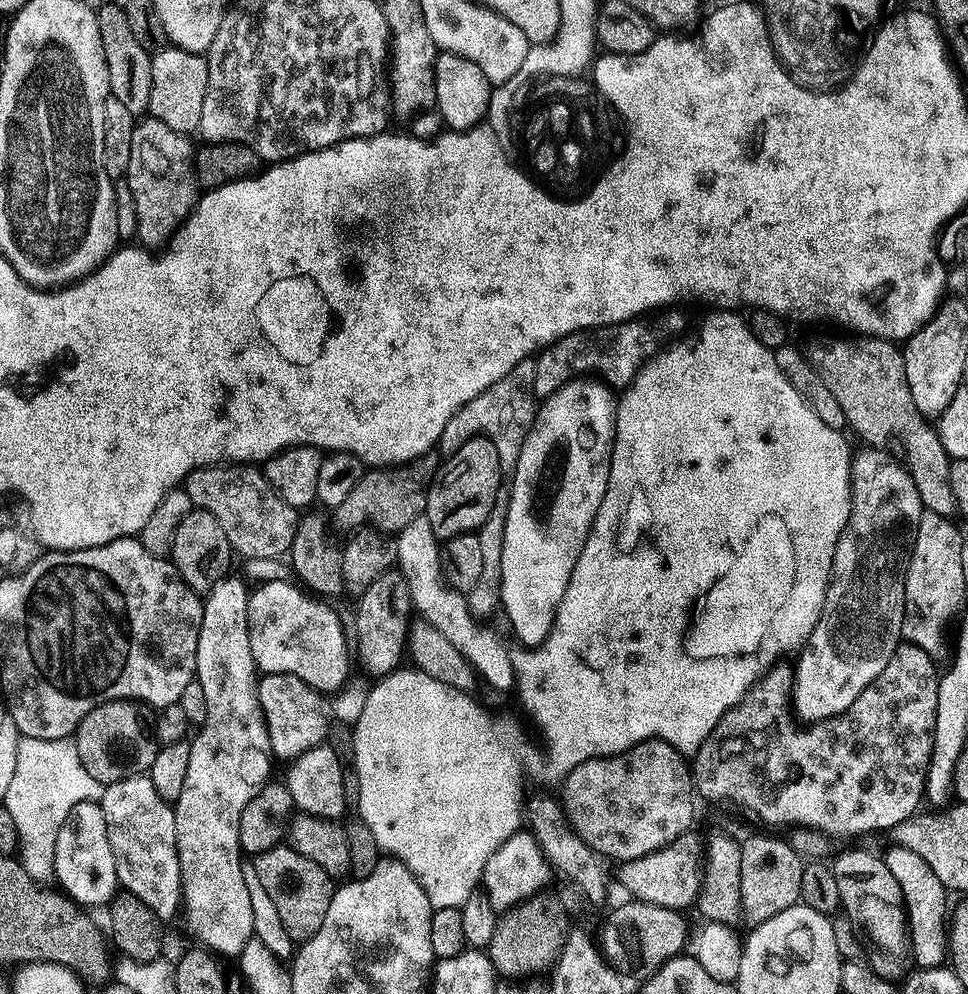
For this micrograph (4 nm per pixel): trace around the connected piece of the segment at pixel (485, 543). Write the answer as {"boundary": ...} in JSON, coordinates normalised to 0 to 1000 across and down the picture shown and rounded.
{"boundary":[[[546,360],[535,364],[535,368],[531,368],[531,372],[523,376],[523,380],[514,380],[514,384],[498,392],[494,400],[486,400],[486,404],[474,410],[463,426],[461,443],[464,443],[467,449],[477,448],[491,439],[500,439],[506,445],[510,445],[510,453],[514,453],[517,466],[514,501],[510,505],[510,513],[506,513],[506,521],[502,521],[502,525],[494,533],[500,554],[498,581],[494,581],[494,586],[490,586],[488,593],[481,597],[485,610],[496,622],[504,622],[508,615],[517,612],[517,562],[523,533],[523,513],[527,509],[527,493],[531,473],[535,469],[535,457],[539,457],[543,437],[550,431],[556,413],[556,399],[552,394],[553,375],[553,361]]]}

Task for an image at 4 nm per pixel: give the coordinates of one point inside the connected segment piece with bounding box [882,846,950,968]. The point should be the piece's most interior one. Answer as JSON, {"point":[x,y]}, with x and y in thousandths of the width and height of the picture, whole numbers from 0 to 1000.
{"point":[956,904]}

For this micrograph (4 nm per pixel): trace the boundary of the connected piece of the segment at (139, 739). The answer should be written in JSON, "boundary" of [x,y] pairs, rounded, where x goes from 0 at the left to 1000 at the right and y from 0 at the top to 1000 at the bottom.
{"boundary":[[[119,704],[93,714],[89,722],[80,730],[76,737],[76,747],[81,755],[81,763],[85,763],[85,771],[93,783],[97,783],[105,790],[117,789],[129,785],[131,781],[147,781],[157,773],[157,768],[163,756],[158,729],[148,720],[146,709],[140,706]]]}

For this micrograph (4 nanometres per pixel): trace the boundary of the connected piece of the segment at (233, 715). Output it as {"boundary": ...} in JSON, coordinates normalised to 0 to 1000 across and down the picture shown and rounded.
{"boundary":[[[237,577],[231,580],[231,582],[226,584],[222,590],[219,591],[215,595],[215,597],[210,601],[211,606],[211,617],[209,618],[209,630],[205,634],[205,658],[202,659],[202,678],[200,684],[208,688],[210,697],[213,698],[213,724],[211,726],[210,731],[206,733],[199,739],[196,744],[196,771],[192,775],[192,788],[188,791],[188,799],[184,799],[184,803],[180,807],[180,816],[182,819],[182,854],[184,855],[184,867],[186,868],[186,883],[188,886],[188,907],[189,910],[193,913],[196,913],[194,918],[194,926],[198,929],[198,934],[204,938],[205,941],[208,942],[209,945],[212,946],[210,949],[214,951],[216,955],[219,955],[222,959],[229,958],[233,962],[240,962],[240,964],[247,963],[247,960],[250,955],[254,952],[254,948],[258,945],[261,945],[262,942],[262,914],[258,911],[258,895],[254,895],[254,883],[252,882],[252,874],[254,872],[253,866],[250,864],[250,858],[248,856],[248,828],[250,827],[250,817],[254,815],[254,811],[258,806],[263,803],[263,801],[273,794],[274,789],[278,788],[279,782],[277,781],[281,777],[281,769],[283,770],[283,765],[281,762],[281,752],[279,751],[279,742],[277,741],[277,735],[275,734],[275,730],[273,729],[273,719],[269,714],[269,703],[267,702],[267,698],[264,697],[264,689],[267,687],[267,673],[264,667],[262,666],[262,658],[258,654],[258,634],[256,633],[256,602],[258,599],[257,589],[252,589],[250,585],[247,584],[243,577]]]}

